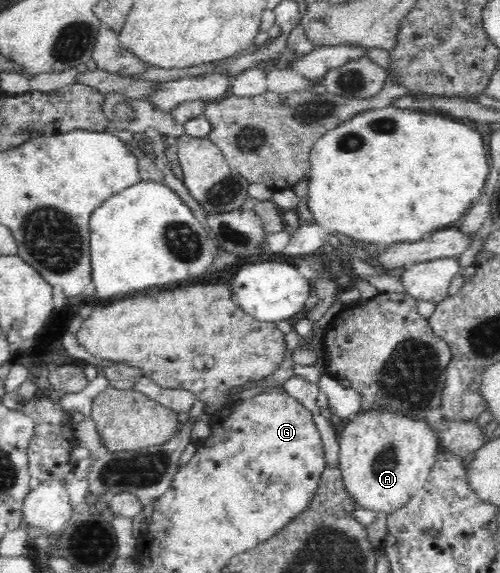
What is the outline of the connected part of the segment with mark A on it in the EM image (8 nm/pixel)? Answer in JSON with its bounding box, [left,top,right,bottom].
[338,403,441,515]

